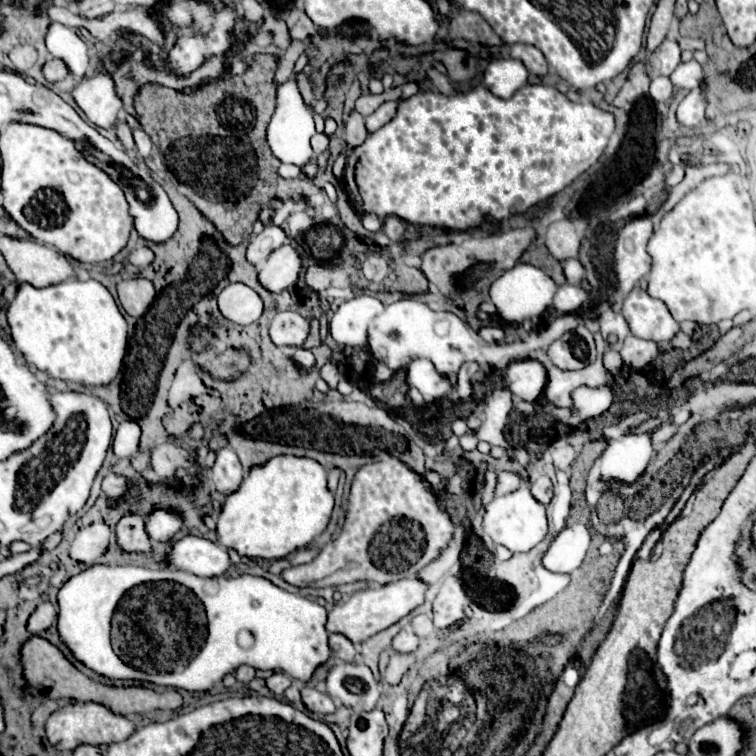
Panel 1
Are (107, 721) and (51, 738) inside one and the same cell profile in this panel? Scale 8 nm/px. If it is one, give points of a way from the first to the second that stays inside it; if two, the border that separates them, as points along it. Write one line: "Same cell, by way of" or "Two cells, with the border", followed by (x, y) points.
Same cell, by way of (79, 726)

